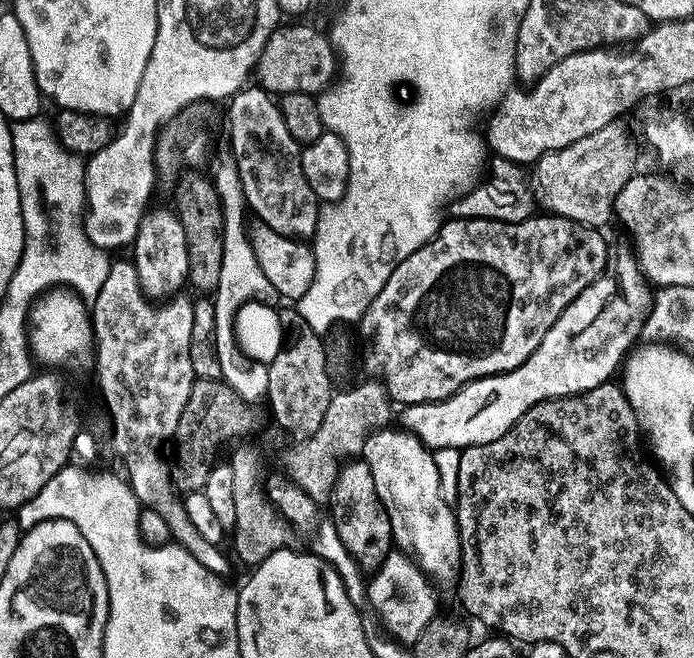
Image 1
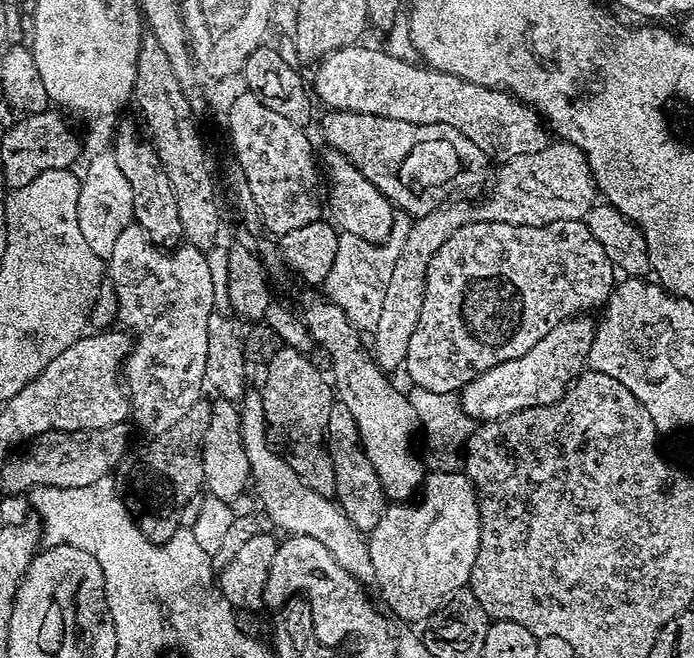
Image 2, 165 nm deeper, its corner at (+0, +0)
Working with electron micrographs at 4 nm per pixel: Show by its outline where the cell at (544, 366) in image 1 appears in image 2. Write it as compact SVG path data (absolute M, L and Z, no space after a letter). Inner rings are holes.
M567 323L557 326L548 337L543 351L527 352L522 358L500 364L484 372L478 379L470 381L458 396L458 404L465 415L476 422L500 422L513 416L515 412L521 412L524 408L535 408L537 404L551 401L557 394L563 393L564 380L571 381L572 371L583 360L585 363L589 359L588 347L594 340L591 331L588 333L586 329L580 328L577 332L568 333L568 327Z

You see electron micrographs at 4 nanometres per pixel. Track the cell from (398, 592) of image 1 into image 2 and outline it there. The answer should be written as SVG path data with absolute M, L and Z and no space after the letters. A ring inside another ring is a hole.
M444 471L448 472L436 472L433 476L431 473L423 481L424 497L420 501L389 503L382 514L382 522L378 522L376 529L368 536L370 558L376 571L375 587L380 588L385 604L383 607L400 620L431 621L437 614L443 613L467 584L469 587L482 556L480 498L476 488L463 471Z

